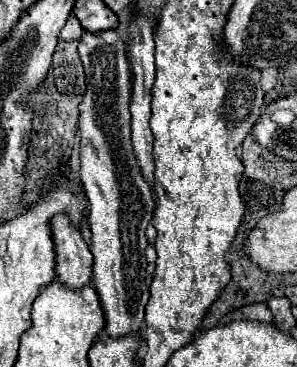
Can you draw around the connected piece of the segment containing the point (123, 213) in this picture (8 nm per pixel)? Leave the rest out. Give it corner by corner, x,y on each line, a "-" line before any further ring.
114,30
104,32
84,32
78,46
84,70
86,70
86,94
80,104
80,180
86,190
90,202
88,224
92,230
92,244
90,250
94,254
94,278
92,284
100,296
100,304
106,316
106,330
110,336
124,336
130,332
142,334
144,328
144,308
148,302
148,288
146,288
146,266
148,260
144,256
146,250
146,236
144,230
154,216
154,194
150,186
144,182
140,168
134,158
132,142
130,142
130,92
132,92
132,72
126,56
126,44

